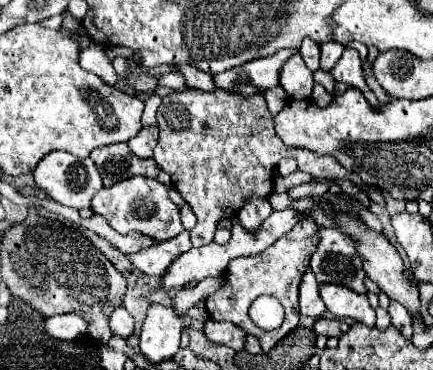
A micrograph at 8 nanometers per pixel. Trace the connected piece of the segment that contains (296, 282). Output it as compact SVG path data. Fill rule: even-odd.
M304 215L304 221L300 221L300 225L296 225L296 229L292 229L290 233L280 237L264 253L254 255L254 257L236 257L236 259L232 259L228 263L228 269L224 271L224 289L216 291L212 297L206 299L206 309L208 309L210 319L230 321L230 323L246 329L246 333L260 339L262 351L268 353L284 335L288 335L292 329L298 327L298 319L300 319L298 287L300 287L302 275L310 267L310 257L316 251L316 241L320 241L320 225L310 215ZM260 295L272 295L282 303L284 323L282 323L280 329L264 331L250 319L248 307Z

